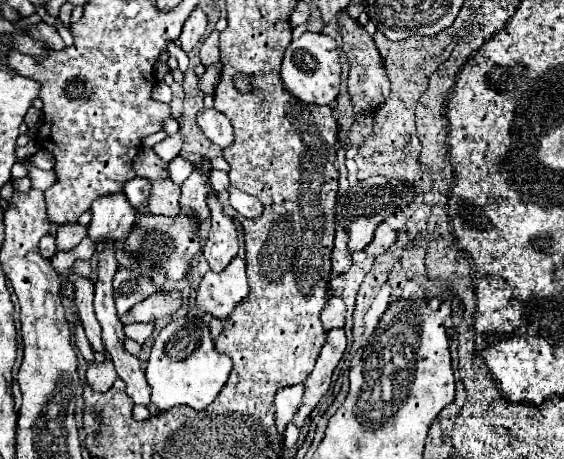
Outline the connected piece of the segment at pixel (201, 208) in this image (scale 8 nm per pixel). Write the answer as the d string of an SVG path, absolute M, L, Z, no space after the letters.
M196 168L194 174L180 186L182 196L180 196L180 210L182 212L196 212L198 220L204 222L210 216L208 208L208 196L214 192L208 174L204 170Z

